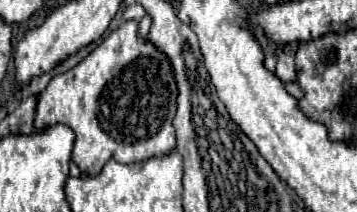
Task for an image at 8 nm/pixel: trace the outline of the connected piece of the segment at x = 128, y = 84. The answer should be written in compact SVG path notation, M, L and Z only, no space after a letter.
M127 20L117 30L113 30L89 56L85 56L75 68L51 78L49 86L39 94L35 130L53 124L67 124L75 130L73 162L81 172L95 176L101 172L103 164L115 156L117 162L143 162L153 156L163 156L175 146L175 98L177 86L167 54L163 54L147 38L137 36L139 22Z

